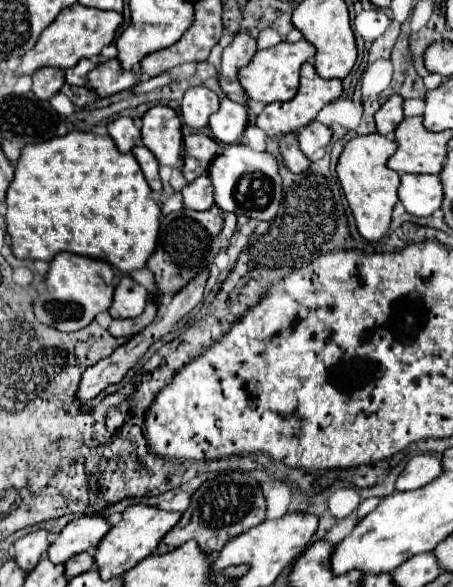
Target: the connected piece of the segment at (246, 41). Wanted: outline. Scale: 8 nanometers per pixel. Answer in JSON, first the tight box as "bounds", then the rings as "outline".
{"bounds":[220,33,258,103],"outline":[[[238,33],[234,37],[234,41],[224,49],[222,53],[222,75],[220,75],[220,87],[222,91],[238,101],[238,103],[248,103],[244,89],[238,81],[238,69],[246,67],[248,61],[252,61],[254,53],[258,51],[256,47],[256,39],[250,37],[248,33]]]}

